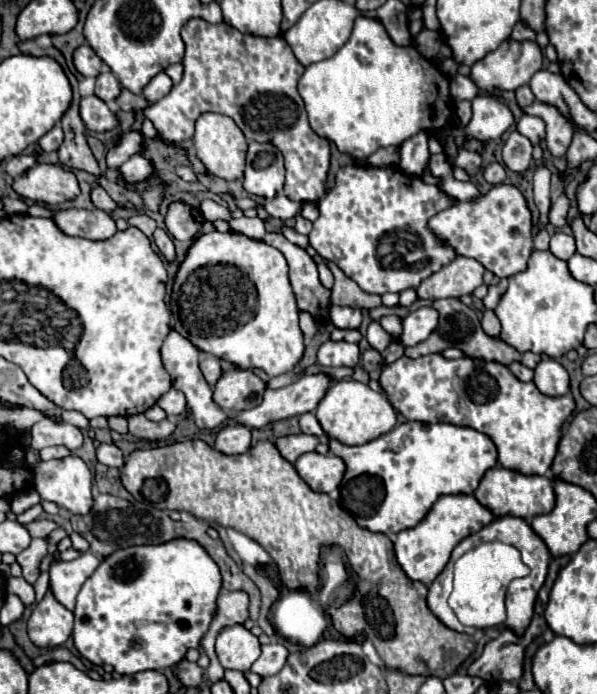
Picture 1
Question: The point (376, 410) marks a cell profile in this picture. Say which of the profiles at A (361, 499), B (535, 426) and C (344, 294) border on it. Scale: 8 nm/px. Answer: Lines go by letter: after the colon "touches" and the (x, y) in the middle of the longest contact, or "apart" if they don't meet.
A: touches (362, 443)
B: touches (390, 401)
C: apart

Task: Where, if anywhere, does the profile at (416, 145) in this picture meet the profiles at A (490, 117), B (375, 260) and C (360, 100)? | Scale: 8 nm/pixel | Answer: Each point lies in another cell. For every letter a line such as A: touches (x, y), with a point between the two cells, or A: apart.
A: apart
B: touches (406, 173)
C: touches (415, 135)

